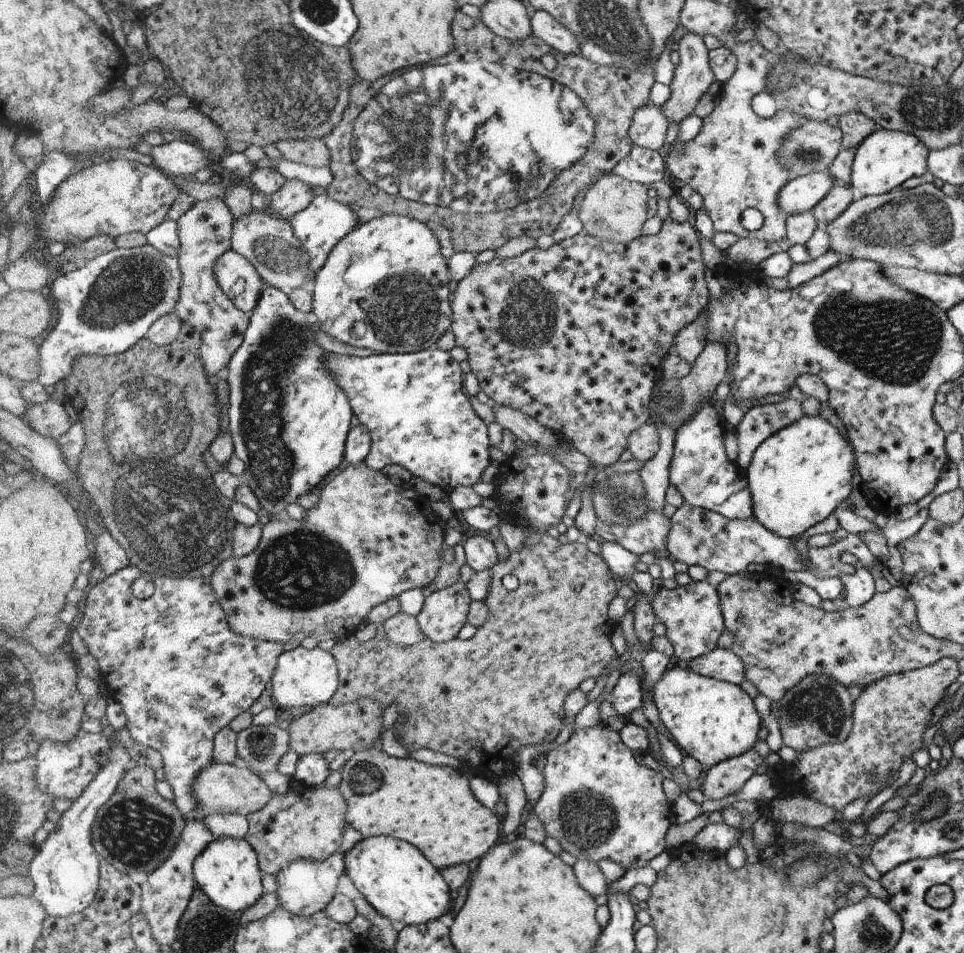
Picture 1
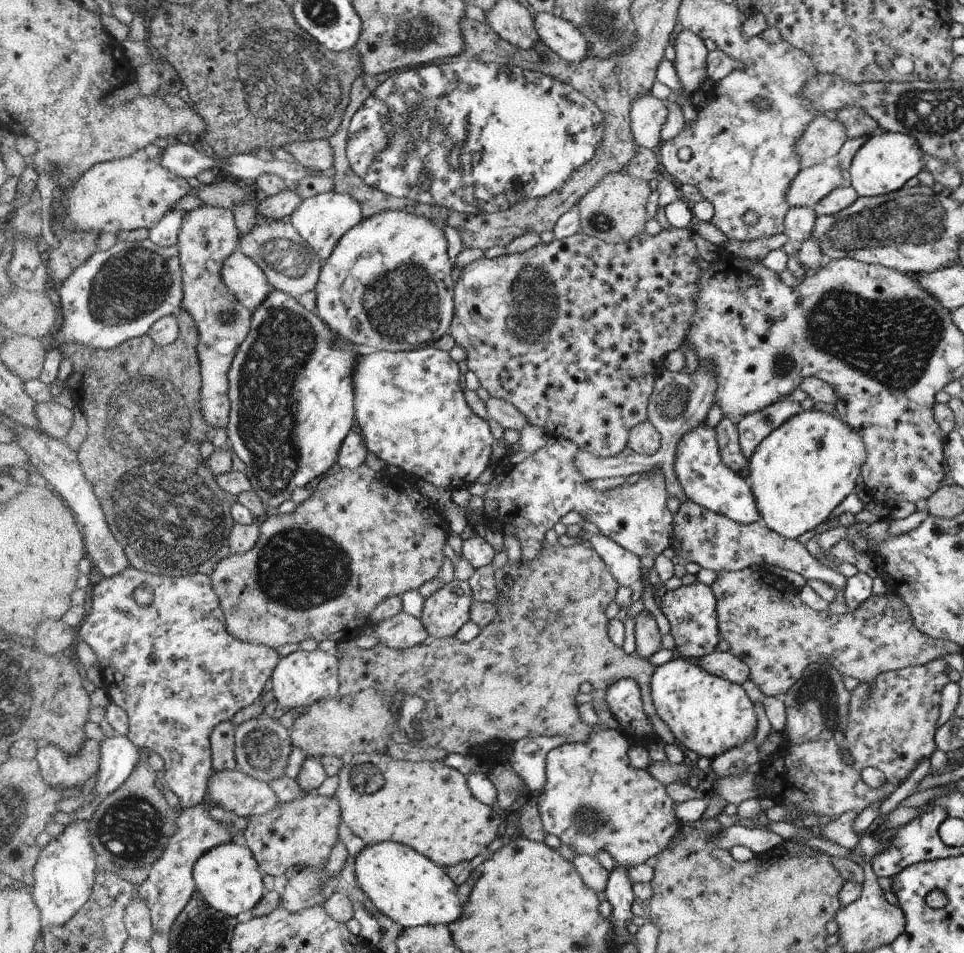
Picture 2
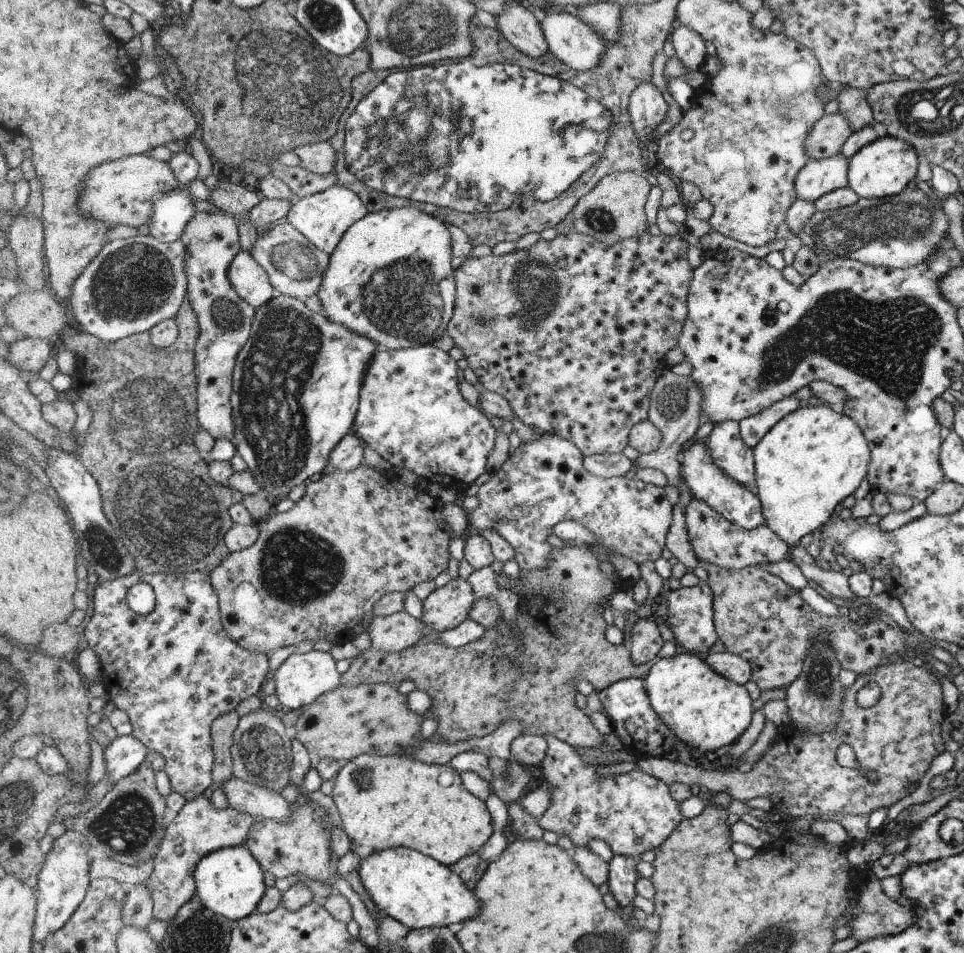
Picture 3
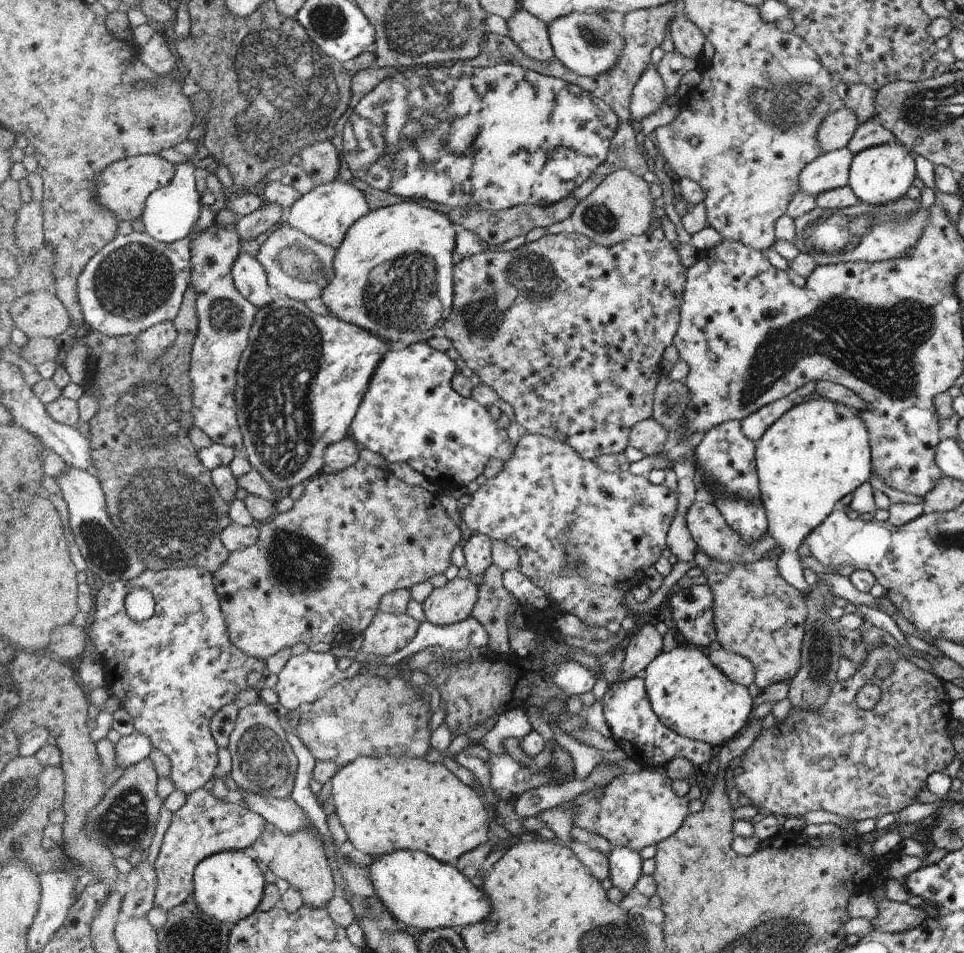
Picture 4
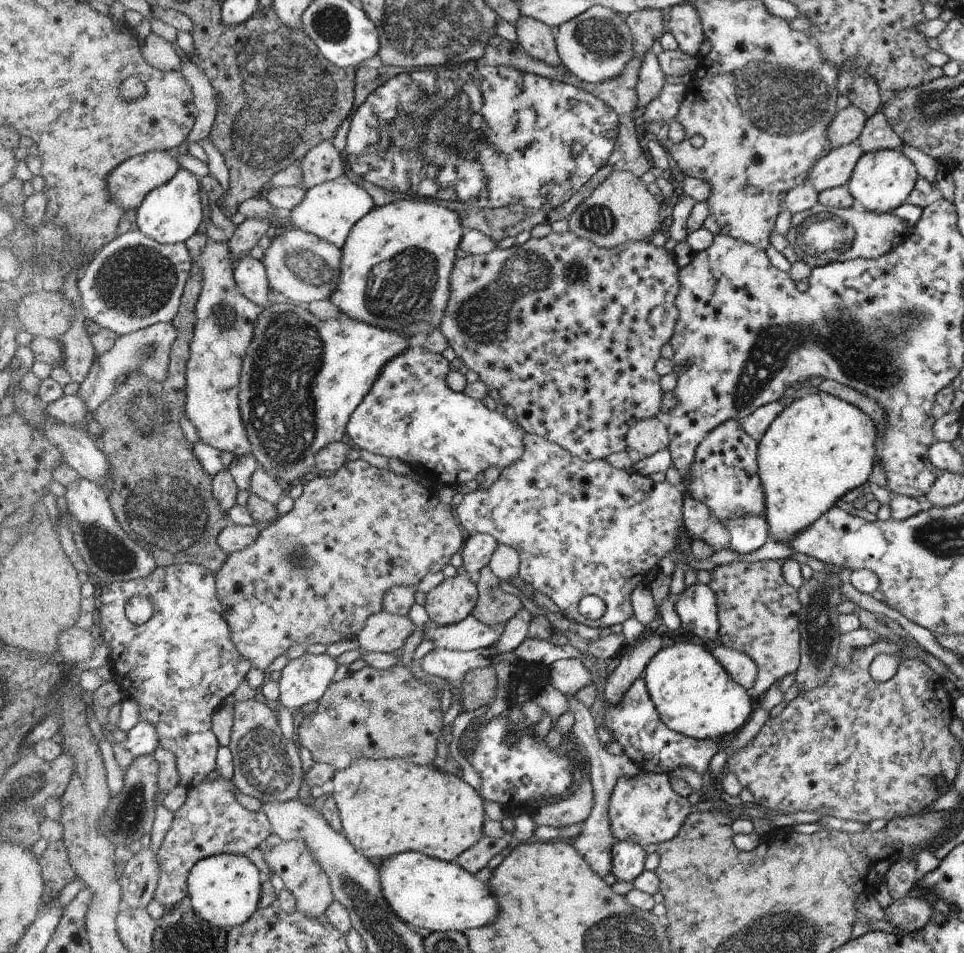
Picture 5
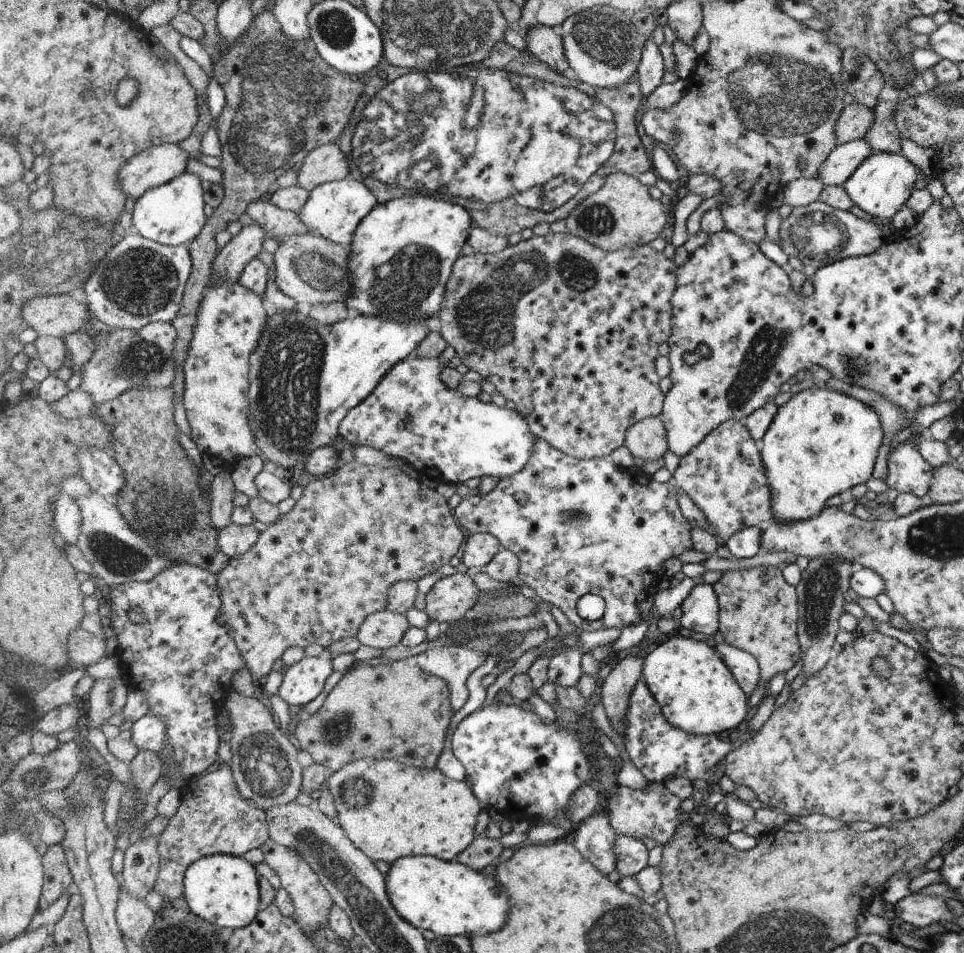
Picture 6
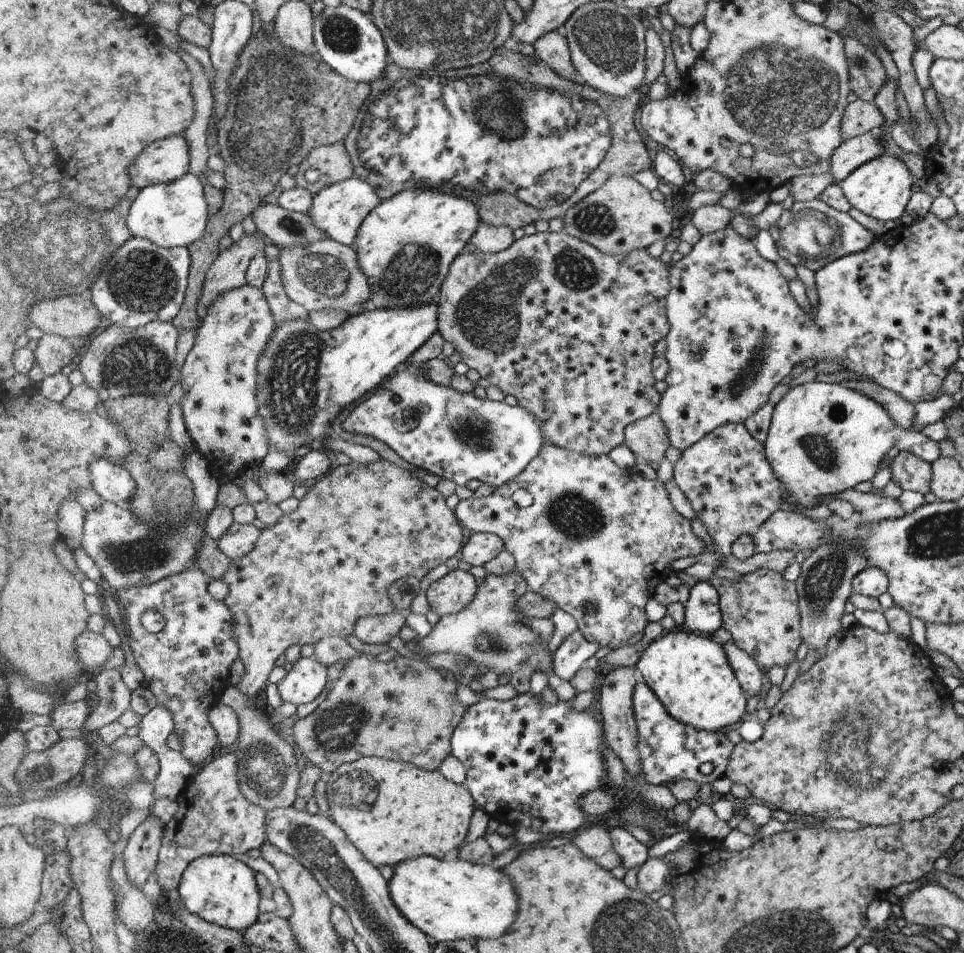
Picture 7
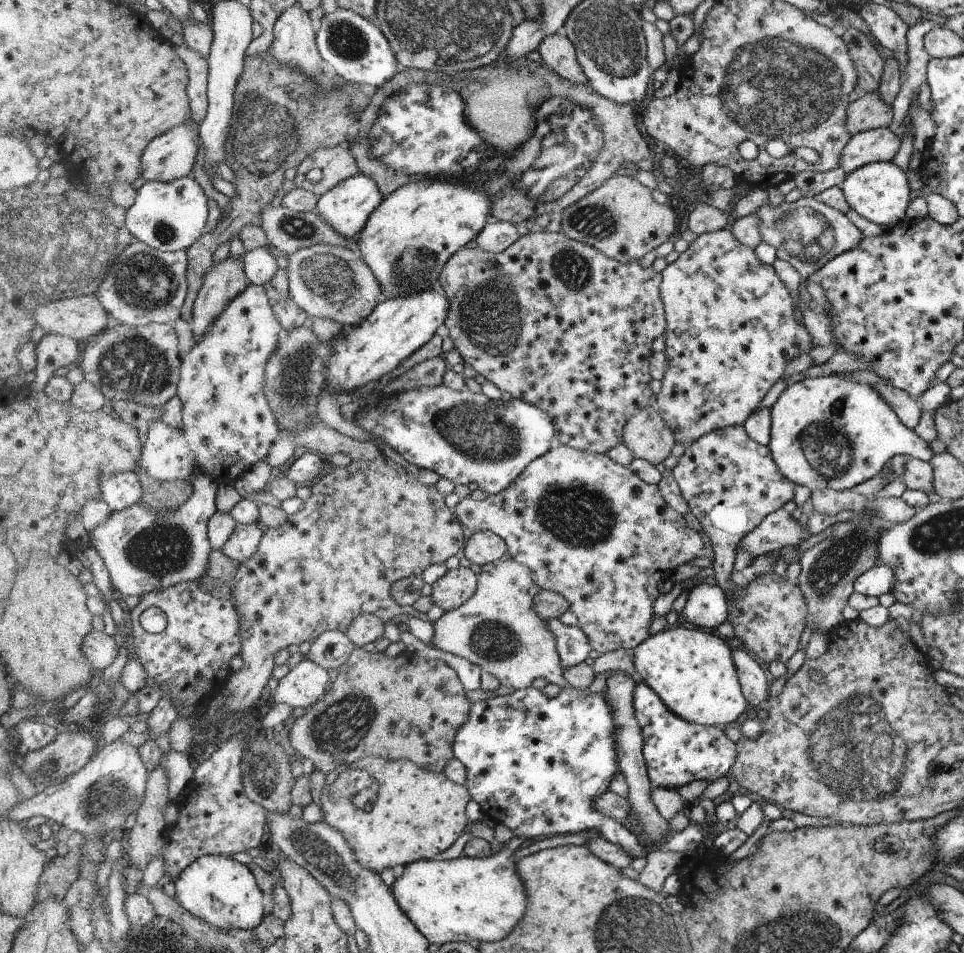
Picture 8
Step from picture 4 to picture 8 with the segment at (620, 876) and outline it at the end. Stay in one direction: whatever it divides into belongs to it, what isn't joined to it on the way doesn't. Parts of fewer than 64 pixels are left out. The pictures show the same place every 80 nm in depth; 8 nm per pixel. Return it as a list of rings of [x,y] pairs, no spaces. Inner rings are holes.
[[[565,687],[556,698],[547,698],[540,689],[518,689],[511,695],[487,698],[472,706],[470,720],[460,728],[454,742],[454,753],[467,770],[465,786],[481,806],[481,812],[496,823],[502,823],[515,836],[528,840],[542,836],[574,834],[593,830],[606,840],[621,846],[632,858],[645,857],[646,851],[636,835],[620,821],[607,817],[595,809],[595,798],[608,791],[612,776],[620,772],[618,760],[618,726],[607,687],[597,694]]]

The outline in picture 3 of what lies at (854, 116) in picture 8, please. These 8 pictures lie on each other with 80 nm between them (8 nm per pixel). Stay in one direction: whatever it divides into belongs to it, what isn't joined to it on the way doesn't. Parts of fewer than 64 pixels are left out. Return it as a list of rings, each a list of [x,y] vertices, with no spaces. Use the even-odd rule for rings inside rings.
[[[842,113],[824,115],[815,122],[803,147],[810,160],[827,159],[840,154],[852,133],[851,125]]]

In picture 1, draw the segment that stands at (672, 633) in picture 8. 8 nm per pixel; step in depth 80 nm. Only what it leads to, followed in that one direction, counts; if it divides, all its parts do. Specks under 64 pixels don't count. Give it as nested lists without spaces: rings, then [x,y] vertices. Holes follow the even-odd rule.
[[[673,662],[662,675],[653,688],[653,701],[660,720],[667,728],[668,736],[686,754],[700,762],[705,773],[719,762],[747,753],[758,740],[758,730],[762,726],[761,716],[758,716],[752,698],[740,688],[740,685],[696,674],[683,663]]]

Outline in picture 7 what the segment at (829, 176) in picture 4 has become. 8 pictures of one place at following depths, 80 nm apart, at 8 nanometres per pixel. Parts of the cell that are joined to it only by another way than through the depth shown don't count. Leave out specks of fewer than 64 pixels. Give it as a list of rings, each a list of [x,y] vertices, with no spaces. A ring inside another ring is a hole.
[[[878,128],[843,141],[831,156],[828,174],[832,175],[834,182],[843,181],[859,166],[884,154],[885,149],[879,138],[880,135],[881,130]]]

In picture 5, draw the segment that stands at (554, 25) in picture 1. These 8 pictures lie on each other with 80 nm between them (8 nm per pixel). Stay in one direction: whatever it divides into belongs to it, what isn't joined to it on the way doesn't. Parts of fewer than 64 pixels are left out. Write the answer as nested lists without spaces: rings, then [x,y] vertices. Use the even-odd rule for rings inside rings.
[[[591,6],[582,14],[563,22],[558,26],[558,34],[555,38],[558,56],[560,57],[562,69],[575,74],[585,83],[601,83],[605,80],[617,77],[621,74],[626,63],[633,57],[633,36],[625,22],[617,14],[606,8],[606,6]]]

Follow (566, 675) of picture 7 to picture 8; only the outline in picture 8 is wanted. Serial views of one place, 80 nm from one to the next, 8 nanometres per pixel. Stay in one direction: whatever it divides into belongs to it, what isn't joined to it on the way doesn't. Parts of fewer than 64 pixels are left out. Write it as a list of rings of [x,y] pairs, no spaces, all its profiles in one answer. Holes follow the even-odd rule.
[[[548,619],[547,626],[557,640],[562,670],[586,660],[593,648],[580,627],[565,626],[560,619]]]

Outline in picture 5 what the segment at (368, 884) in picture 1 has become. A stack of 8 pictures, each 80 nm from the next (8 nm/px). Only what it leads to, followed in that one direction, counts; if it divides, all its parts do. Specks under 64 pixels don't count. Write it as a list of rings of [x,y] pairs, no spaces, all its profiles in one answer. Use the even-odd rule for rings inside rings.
[[[406,851],[382,860],[379,869],[383,897],[399,918],[411,928],[420,926],[431,933],[466,932],[490,924],[498,916],[498,900],[490,886],[465,871],[456,862],[446,862],[421,852]]]

